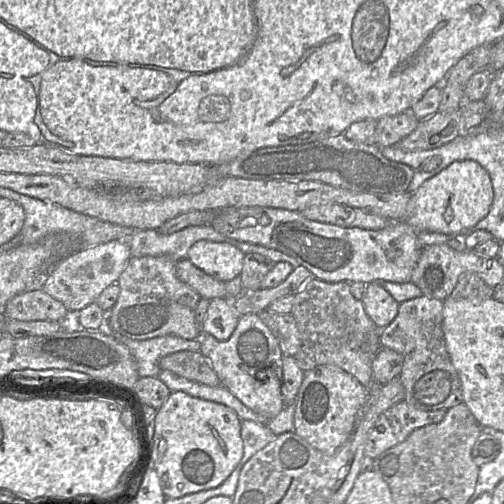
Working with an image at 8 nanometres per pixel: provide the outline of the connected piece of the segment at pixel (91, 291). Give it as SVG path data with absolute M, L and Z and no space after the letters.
M113 240L97 246L82 247L52 267L42 290L60 301L71 313L78 313L95 303L105 288L118 281L131 258L127 241Z

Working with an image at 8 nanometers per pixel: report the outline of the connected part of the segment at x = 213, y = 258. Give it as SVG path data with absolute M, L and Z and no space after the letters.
M208 240L197 241L187 254L194 266L222 282L239 277L244 257L245 254L230 243Z

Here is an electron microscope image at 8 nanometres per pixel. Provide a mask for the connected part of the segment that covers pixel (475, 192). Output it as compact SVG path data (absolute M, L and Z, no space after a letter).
M474 160L455 161L410 195L407 215L399 221L404 221L418 232L459 234L488 215L493 199L494 190L488 172Z

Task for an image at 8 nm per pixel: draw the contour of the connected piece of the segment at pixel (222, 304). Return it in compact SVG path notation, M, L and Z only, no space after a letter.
M225 297L212 299L209 302L201 330L218 341L226 341L236 329L239 316L234 312L232 302Z

